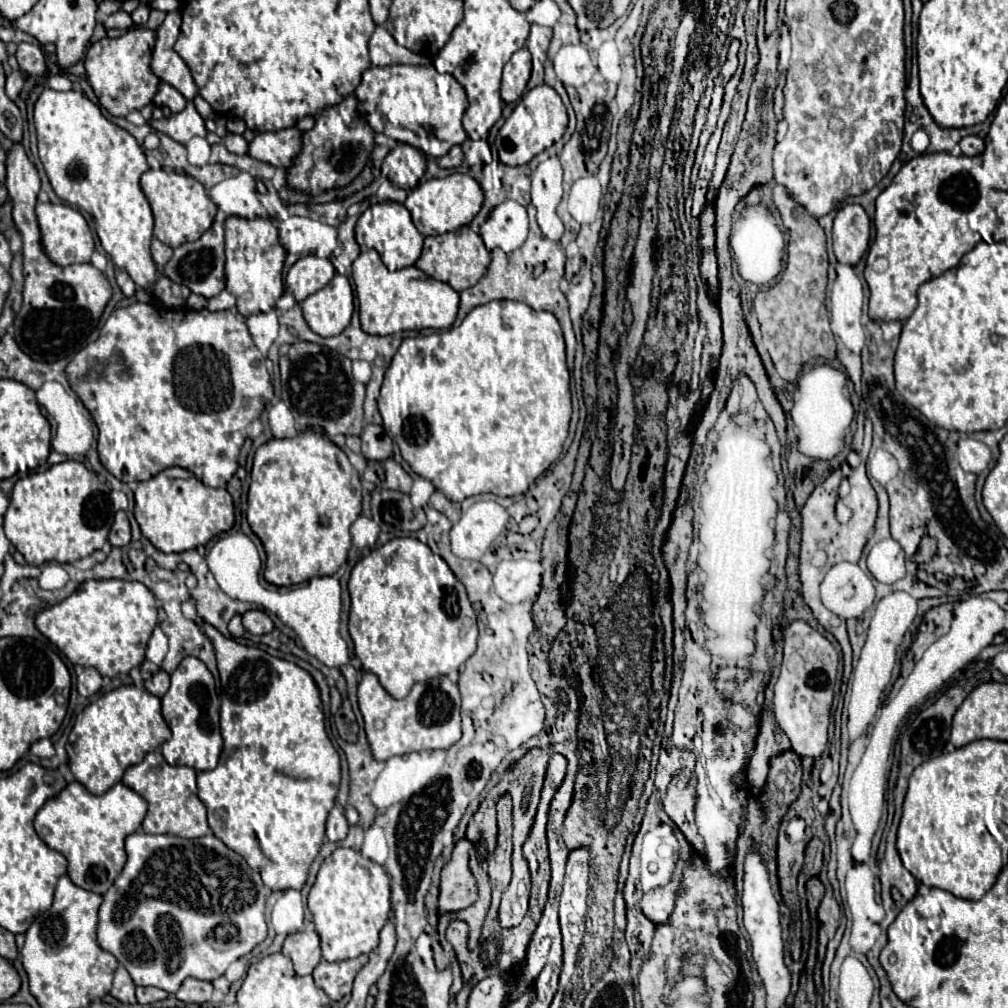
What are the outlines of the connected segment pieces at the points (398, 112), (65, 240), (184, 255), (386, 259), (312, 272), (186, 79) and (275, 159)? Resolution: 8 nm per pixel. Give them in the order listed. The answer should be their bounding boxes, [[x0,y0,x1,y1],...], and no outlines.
[[355,63,467,159],[35,203,95,267],[165,221,225,297],[355,201,423,271],[287,255,335,303],[151,11,199,101],[249,129,301,167]]

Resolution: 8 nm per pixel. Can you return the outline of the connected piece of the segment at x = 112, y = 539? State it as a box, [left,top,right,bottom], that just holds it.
[109,511,131,547]

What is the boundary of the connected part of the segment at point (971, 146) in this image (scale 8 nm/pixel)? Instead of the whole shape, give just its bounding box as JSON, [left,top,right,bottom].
[959,135,985,155]

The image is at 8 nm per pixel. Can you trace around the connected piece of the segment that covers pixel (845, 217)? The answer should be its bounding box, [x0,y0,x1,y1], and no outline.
[833,203,871,265]

